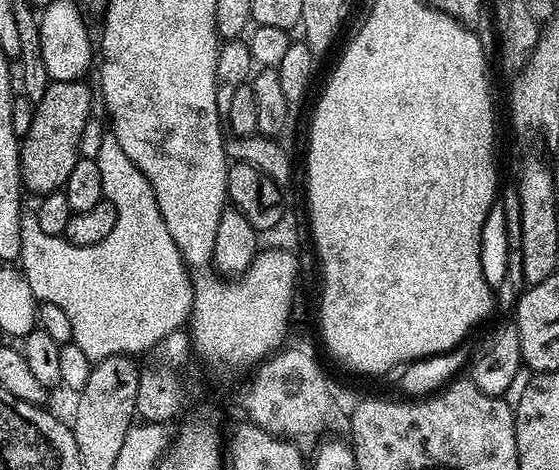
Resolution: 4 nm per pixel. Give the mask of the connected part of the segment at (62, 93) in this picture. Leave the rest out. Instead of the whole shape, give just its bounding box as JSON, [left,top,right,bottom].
[19,80,93,195]

